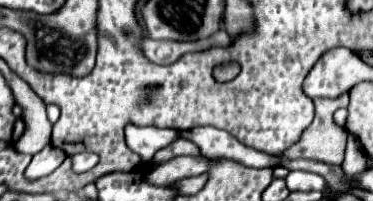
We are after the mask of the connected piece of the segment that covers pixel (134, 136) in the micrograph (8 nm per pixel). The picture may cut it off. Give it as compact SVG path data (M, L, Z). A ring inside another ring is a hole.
M129 124L125 128L127 146L135 154L139 154L143 162L151 160L157 150L169 146L177 138L179 138L179 132L165 130L165 128L155 128L155 126L135 126L135 124Z

